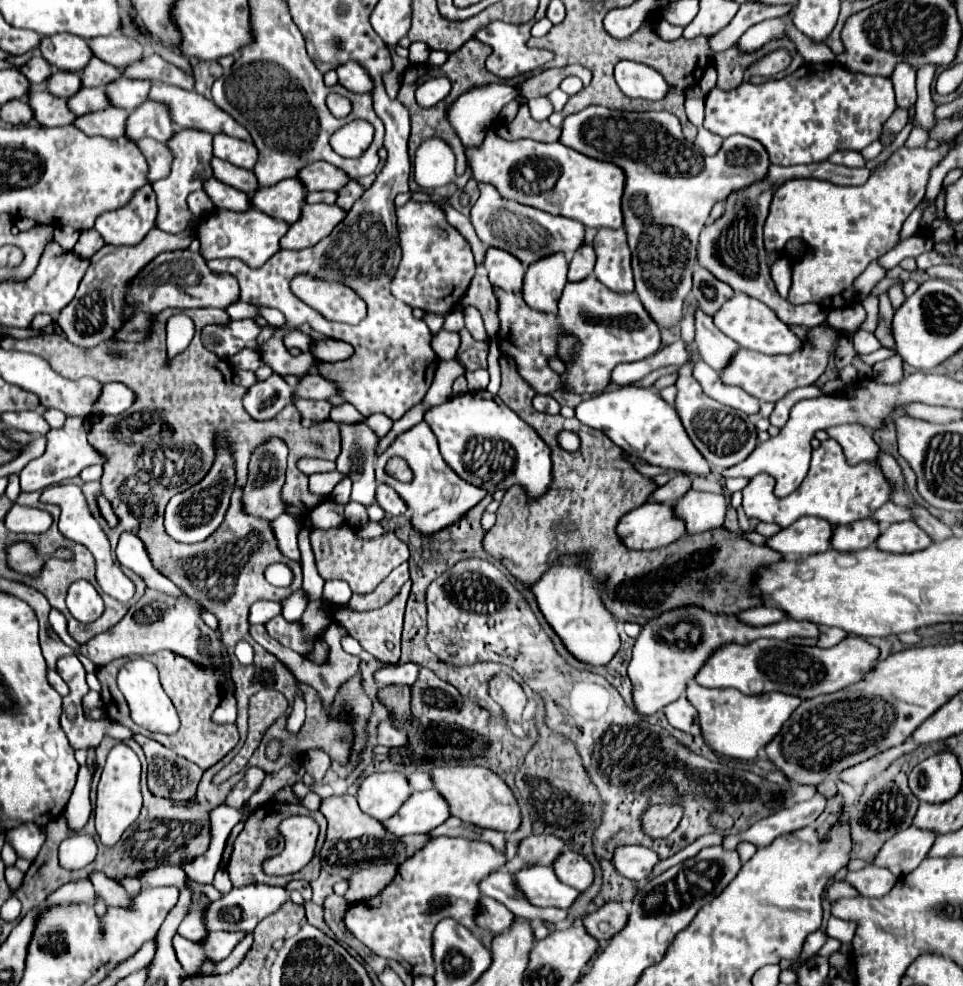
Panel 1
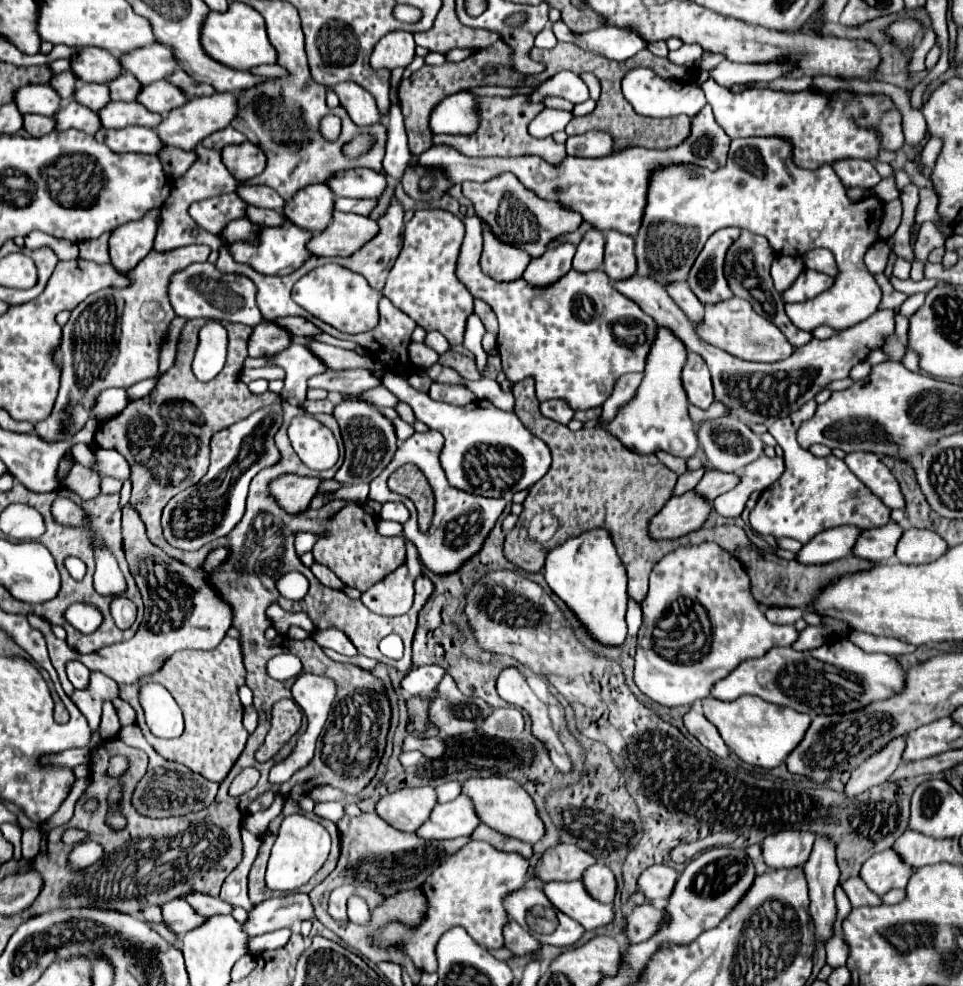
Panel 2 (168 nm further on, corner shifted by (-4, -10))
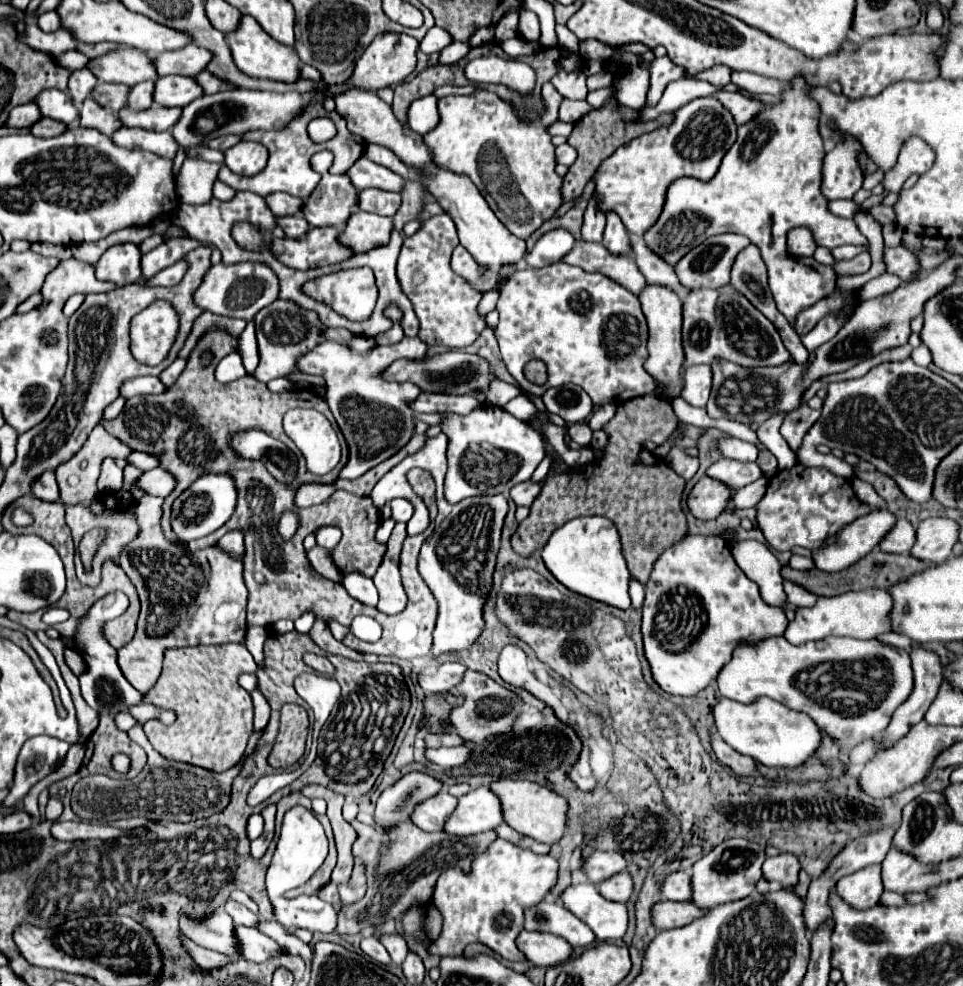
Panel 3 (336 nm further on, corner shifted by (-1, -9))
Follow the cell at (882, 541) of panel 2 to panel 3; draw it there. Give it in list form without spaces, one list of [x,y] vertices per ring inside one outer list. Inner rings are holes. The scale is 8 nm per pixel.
[[[897,519],[897,523],[891,527],[891,533],[887,533],[881,539],[879,549],[883,553],[909,553],[913,543],[915,543],[915,527],[905,519]]]

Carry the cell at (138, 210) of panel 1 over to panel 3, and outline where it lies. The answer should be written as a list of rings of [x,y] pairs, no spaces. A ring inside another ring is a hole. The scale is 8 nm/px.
[[[133,243],[109,247],[95,265],[95,275],[103,281],[115,281],[119,287],[135,283],[141,275],[141,251]]]

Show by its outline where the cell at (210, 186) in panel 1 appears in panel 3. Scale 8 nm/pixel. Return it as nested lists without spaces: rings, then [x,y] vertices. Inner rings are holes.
[[[301,215],[277,217],[277,227],[281,227],[287,237],[303,237],[303,233],[307,233],[307,229],[309,229],[307,221]]]

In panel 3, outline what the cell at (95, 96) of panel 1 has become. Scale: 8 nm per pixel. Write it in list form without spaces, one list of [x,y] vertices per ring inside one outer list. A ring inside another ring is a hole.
[[[151,105],[143,111],[131,111],[129,107],[123,107],[117,117],[125,127],[143,127],[149,131],[167,131],[175,121],[179,119],[181,109],[167,109],[159,105]]]

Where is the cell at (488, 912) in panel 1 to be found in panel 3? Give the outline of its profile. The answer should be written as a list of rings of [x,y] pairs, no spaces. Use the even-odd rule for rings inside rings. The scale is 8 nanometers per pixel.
[[[521,931],[515,943],[519,951],[527,957],[527,961],[539,967],[551,967],[563,963],[571,957],[573,951],[573,947],[561,937],[553,937],[549,933],[539,931]]]

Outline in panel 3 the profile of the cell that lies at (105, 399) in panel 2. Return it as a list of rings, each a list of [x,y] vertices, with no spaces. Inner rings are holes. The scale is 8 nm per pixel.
[[[133,377],[125,381],[119,389],[119,397],[135,397],[135,395],[151,395],[151,393],[163,393],[165,385],[159,381],[159,377]]]

